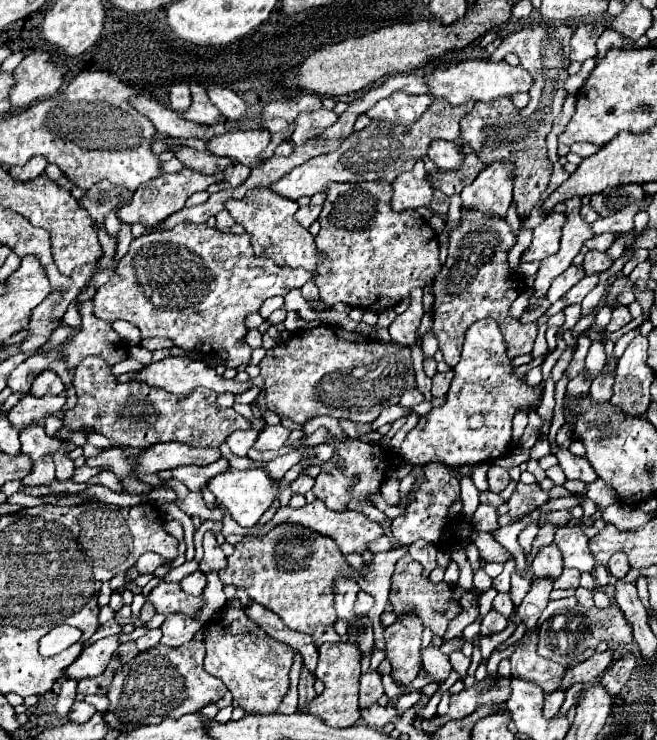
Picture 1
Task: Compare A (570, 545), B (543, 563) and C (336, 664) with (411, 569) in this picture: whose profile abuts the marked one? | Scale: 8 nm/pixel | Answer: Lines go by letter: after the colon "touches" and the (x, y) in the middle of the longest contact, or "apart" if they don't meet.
A: apart
B: apart
C: apart

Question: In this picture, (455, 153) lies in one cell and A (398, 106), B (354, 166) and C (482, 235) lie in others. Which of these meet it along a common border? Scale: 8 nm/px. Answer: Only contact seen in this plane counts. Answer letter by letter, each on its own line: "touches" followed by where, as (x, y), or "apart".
A: apart
B: touches (440, 139)
C: apart

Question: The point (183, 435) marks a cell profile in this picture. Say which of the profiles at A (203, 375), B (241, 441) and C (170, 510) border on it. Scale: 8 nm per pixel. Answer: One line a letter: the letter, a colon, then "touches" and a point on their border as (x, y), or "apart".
A: touches (174, 393)
B: touches (235, 430)
C: apart

